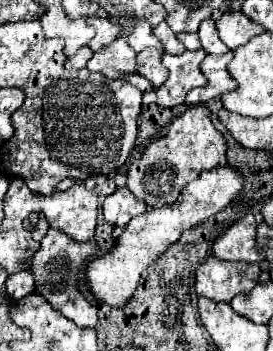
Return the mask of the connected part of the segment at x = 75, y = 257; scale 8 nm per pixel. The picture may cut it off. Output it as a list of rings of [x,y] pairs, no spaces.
[[[49,228],[45,238],[41,240],[41,248],[37,250],[31,262],[31,272],[35,276],[35,292],[47,296],[47,302],[57,312],[61,312],[65,318],[73,320],[81,328],[95,328],[97,324],[97,308],[93,308],[77,288],[77,278],[81,276],[85,264],[95,256],[95,252],[97,252],[95,240],[77,242],[67,234],[63,234],[61,230]]]

